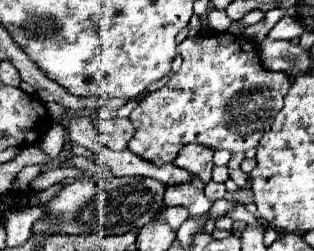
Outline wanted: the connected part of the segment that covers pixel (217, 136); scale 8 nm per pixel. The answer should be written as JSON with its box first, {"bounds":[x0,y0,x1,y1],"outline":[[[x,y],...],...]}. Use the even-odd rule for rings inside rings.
{"bounds":[129,33,291,165],"outline":[[[209,33],[193,39],[187,37],[179,49],[183,65],[177,75],[163,89],[139,101],[129,115],[137,129],[129,149],[145,161],[165,165],[173,163],[181,147],[189,143],[231,153],[257,147],[267,127],[271,127],[271,119],[283,107],[291,79],[263,69],[259,45],[243,35]]]}

